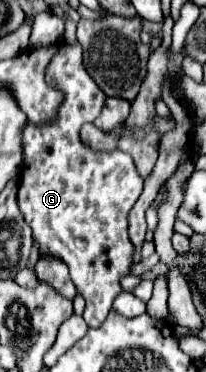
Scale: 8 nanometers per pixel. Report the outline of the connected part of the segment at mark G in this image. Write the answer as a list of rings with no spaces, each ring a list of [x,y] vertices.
[[[61,43],[59,55],[55,55],[51,67],[47,69],[47,79],[51,79],[63,93],[65,101],[59,107],[59,115],[49,125],[29,125],[23,131],[23,175],[19,183],[19,209],[33,229],[33,239],[39,243],[39,251],[61,257],[67,267],[71,281],[77,291],[85,297],[85,321],[89,327],[101,327],[109,315],[113,299],[123,291],[119,279],[129,273],[133,261],[133,243],[127,235],[127,215],[143,191],[143,179],[139,177],[131,155],[113,151],[111,155],[95,155],[79,143],[81,125],[99,117],[105,103],[103,91],[95,87],[83,67],[81,45]]]

